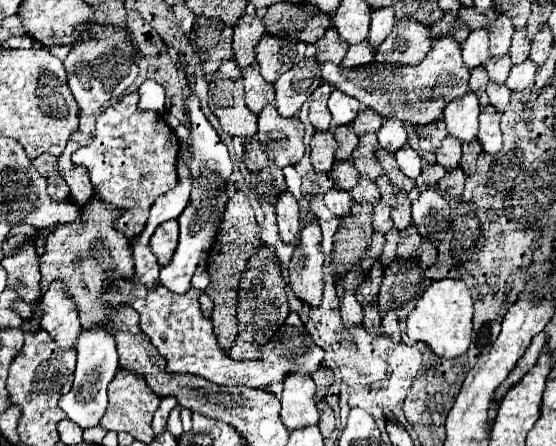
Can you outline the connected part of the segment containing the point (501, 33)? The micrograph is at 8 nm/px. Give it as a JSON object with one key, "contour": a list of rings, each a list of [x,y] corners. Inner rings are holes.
{"contour":[[[497,17],[497,21],[489,27],[489,55],[499,57],[509,51],[511,45],[511,35],[513,35],[513,25],[507,17]]]}

